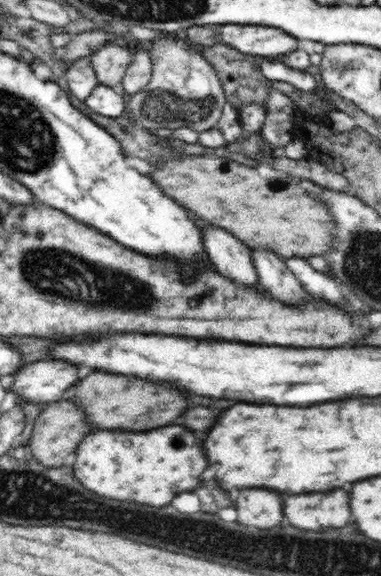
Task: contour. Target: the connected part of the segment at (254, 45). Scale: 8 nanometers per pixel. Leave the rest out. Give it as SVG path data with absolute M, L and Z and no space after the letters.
M223 24L217 27L220 42L253 58L277 58L297 49L297 38L271 26Z

